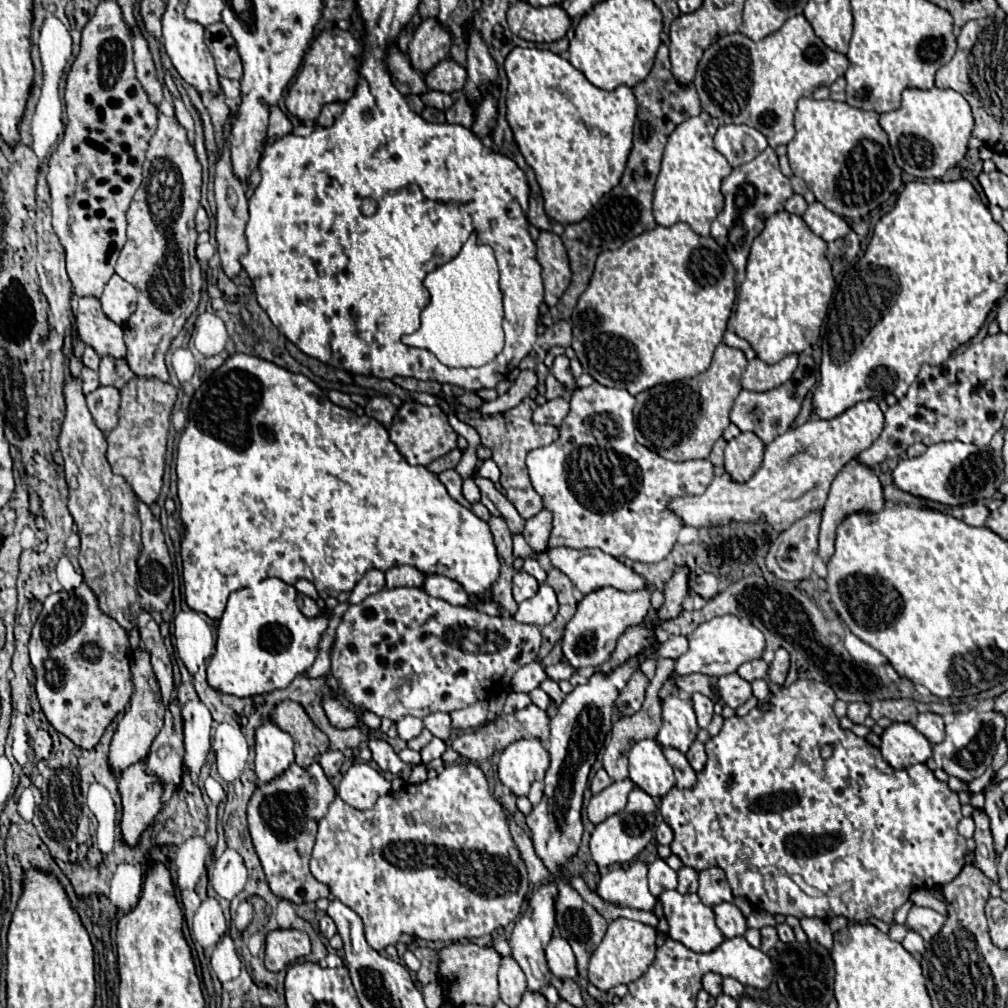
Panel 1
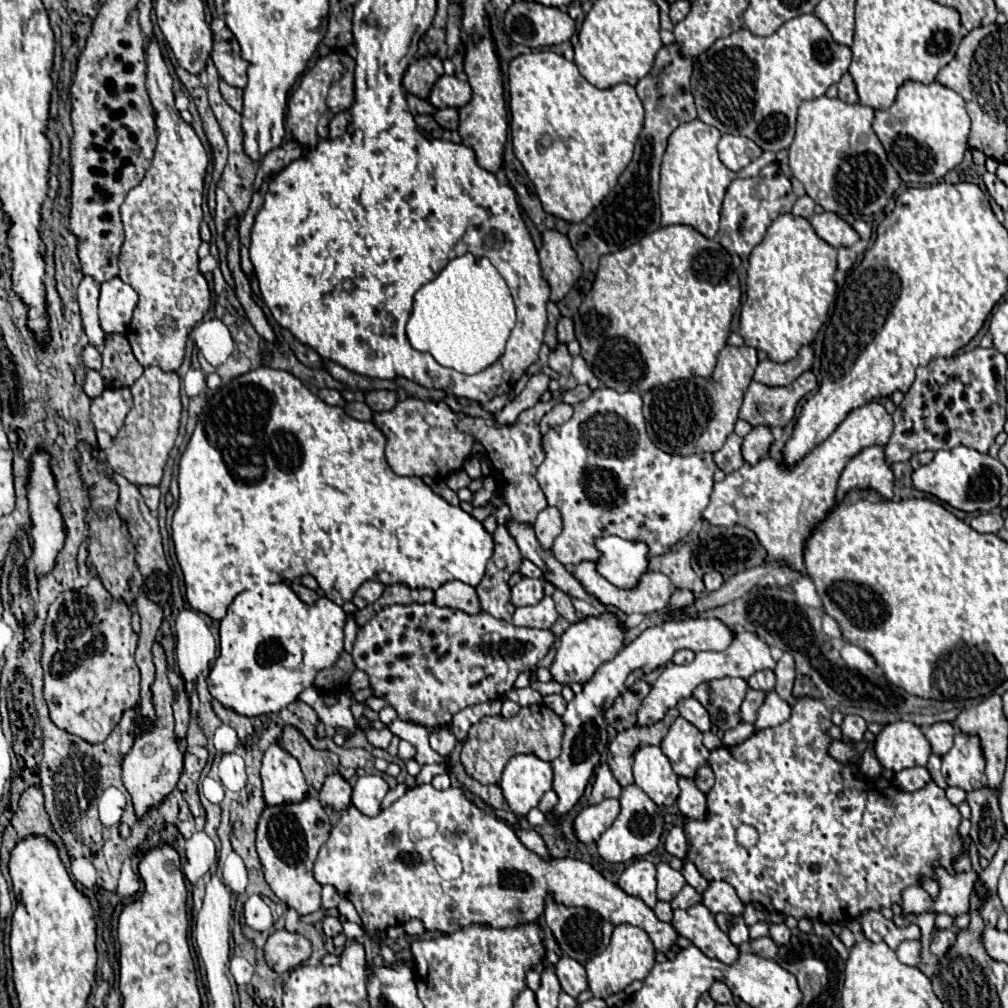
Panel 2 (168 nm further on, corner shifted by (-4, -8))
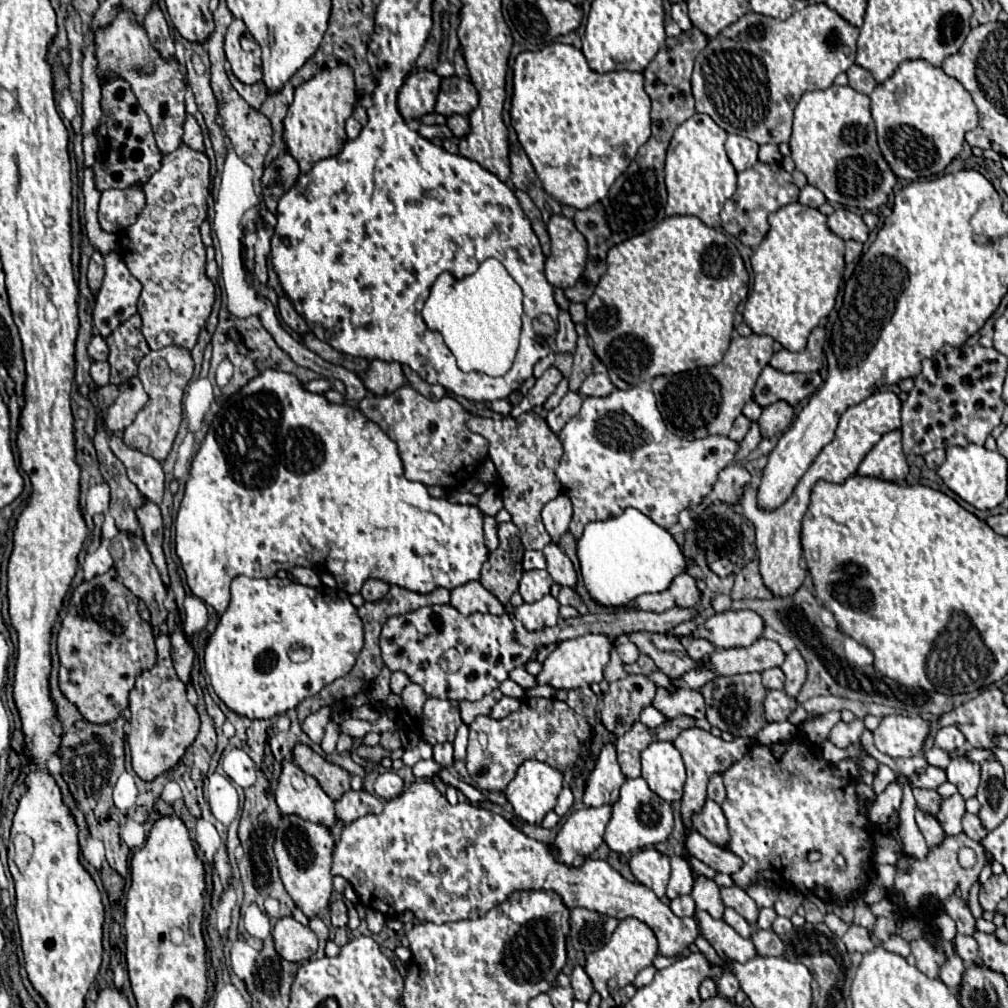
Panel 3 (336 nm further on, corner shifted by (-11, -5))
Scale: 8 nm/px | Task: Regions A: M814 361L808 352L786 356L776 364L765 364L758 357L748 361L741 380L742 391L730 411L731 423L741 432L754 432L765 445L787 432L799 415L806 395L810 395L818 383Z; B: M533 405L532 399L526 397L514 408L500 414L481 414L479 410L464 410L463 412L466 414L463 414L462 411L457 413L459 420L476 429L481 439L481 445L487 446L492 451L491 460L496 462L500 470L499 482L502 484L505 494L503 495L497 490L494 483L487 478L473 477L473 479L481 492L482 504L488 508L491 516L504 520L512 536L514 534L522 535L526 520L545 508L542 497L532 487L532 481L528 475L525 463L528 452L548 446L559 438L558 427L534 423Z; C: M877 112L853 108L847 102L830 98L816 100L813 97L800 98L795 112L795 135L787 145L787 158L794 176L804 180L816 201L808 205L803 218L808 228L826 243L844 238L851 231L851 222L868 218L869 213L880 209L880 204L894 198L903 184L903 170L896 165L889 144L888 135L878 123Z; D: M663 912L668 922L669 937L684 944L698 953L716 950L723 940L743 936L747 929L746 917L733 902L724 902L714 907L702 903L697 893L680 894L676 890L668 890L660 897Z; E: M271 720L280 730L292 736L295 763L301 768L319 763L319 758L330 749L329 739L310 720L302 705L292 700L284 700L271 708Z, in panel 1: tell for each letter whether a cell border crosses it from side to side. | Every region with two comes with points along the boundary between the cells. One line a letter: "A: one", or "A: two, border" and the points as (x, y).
A: two, border (799, 355), (797, 366), (782, 383), (764, 391), (742, 389)
B: two, border (505, 494), (505, 497), (525, 520)
C: two, border (816, 201), (820, 201), (850, 222)
D: two, border (713, 907), (715, 925), (725, 938)
E: one

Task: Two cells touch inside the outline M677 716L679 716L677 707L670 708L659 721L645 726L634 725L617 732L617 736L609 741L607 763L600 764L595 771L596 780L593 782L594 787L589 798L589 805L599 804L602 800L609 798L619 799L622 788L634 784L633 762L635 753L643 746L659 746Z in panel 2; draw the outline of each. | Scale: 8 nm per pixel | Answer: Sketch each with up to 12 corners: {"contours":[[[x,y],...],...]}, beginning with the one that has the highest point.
{"contours":[[[677,716],[618,731],[608,767],[621,788],[634,784],[635,753],[659,746]],[[608,763],[595,771],[589,805],[622,792]]]}

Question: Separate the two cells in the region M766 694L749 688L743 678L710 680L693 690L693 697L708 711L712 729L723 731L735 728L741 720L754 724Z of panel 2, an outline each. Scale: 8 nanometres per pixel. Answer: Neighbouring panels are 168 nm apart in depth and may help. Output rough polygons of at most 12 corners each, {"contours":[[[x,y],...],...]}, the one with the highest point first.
{"contours":[[[743,678],[710,680],[693,697],[708,711],[712,729],[741,722],[748,687]],[[747,688],[740,717],[754,724],[767,692]]]}

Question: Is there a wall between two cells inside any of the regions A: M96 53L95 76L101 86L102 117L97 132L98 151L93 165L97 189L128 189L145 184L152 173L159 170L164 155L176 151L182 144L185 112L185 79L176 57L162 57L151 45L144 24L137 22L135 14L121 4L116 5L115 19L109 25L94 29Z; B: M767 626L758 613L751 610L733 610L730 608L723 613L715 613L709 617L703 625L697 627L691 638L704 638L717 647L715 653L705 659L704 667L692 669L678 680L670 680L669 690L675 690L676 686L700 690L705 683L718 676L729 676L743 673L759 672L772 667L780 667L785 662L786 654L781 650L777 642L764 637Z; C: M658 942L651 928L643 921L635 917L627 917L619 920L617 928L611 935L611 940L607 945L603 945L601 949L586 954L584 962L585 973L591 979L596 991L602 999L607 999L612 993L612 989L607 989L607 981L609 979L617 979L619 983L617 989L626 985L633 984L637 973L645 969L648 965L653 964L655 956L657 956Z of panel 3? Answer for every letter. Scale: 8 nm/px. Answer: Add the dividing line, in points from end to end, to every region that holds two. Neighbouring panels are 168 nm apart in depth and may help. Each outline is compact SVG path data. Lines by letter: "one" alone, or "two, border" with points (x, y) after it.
A: two, border (102, 84), (117, 77), (129, 85), (135, 100), (148, 116), (156, 147), (163, 155)
B: two, border (763, 636), (761, 635), (748, 646), (719, 648), (717, 650)
C: one

